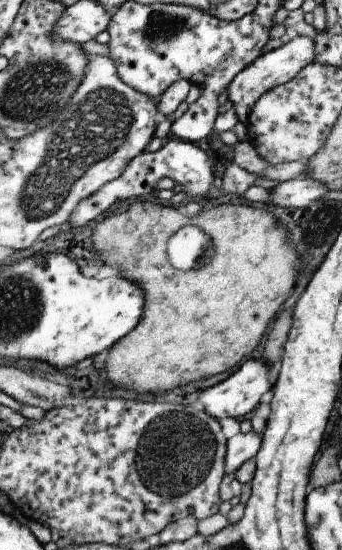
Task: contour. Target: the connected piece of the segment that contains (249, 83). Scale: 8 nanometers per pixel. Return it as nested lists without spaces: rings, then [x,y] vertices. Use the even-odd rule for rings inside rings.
[[[297,37],[290,40],[278,49],[269,51],[261,55],[255,62],[246,66],[235,78],[229,83],[227,98],[231,101],[232,107],[239,121],[246,123],[249,114],[252,113],[253,107],[257,104],[258,99],[265,93],[273,90],[279,85],[284,85],[308,64],[316,60],[316,43],[315,39],[309,37]]]

